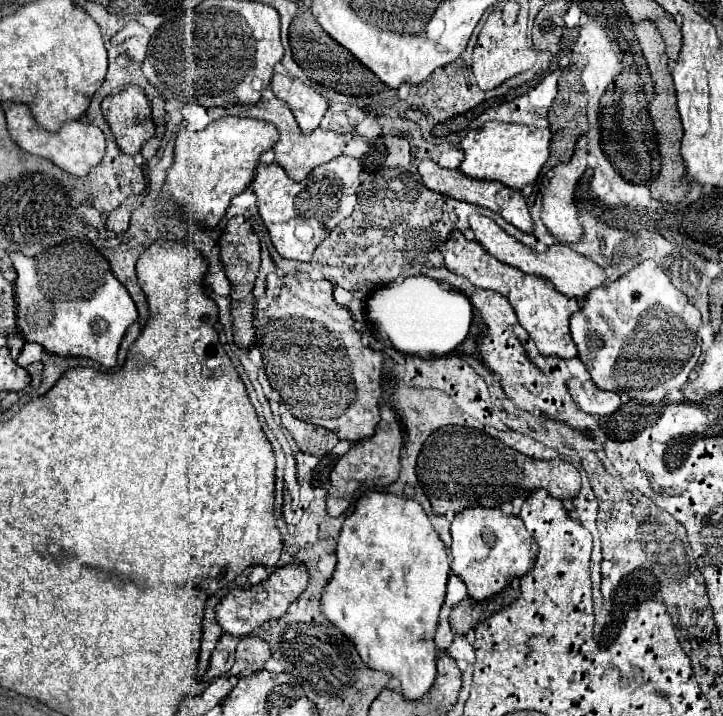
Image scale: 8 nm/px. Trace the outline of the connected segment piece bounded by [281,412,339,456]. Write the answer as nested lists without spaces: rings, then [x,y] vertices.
[[[291,412],[281,414],[281,420],[283,420],[283,426],[295,438],[297,446],[301,448],[301,452],[305,452],[305,454],[325,456],[339,442],[339,438],[333,432],[327,432],[325,428],[319,428],[319,426],[313,426],[313,424],[307,424],[307,422],[301,422]]]

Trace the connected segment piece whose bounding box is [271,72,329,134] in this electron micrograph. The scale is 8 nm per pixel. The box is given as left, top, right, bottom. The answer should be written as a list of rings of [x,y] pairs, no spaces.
[[[279,72],[273,74],[271,88],[277,98],[289,104],[303,134],[309,134],[319,126],[329,102],[319,90],[301,82],[299,78],[291,78]]]

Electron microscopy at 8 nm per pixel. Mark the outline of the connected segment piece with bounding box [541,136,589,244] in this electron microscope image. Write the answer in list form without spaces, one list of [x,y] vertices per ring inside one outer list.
[[[581,136],[579,142],[577,142],[577,148],[575,148],[575,154],[573,158],[567,162],[567,164],[559,164],[555,170],[553,170],[553,176],[549,180],[549,186],[547,190],[543,190],[543,206],[541,206],[541,218],[545,222],[545,226],[549,228],[549,232],[559,240],[559,242],[565,242],[565,244],[571,244],[571,242],[579,242],[583,238],[583,226],[579,224],[579,216],[577,216],[577,206],[573,202],[573,196],[575,196],[575,188],[577,188],[577,182],[579,178],[583,176],[585,168],[587,168],[587,138]]]

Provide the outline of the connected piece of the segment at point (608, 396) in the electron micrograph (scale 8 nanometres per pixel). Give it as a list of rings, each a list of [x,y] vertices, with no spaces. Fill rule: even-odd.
[[[571,378],[567,382],[567,388],[569,388],[569,394],[573,396],[573,400],[577,402],[577,406],[587,412],[587,414],[593,414],[593,416],[609,416],[613,414],[621,400],[619,400],[619,394],[615,392],[607,392],[607,390],[601,390],[597,388],[591,380],[587,382],[581,382],[577,378]]]

